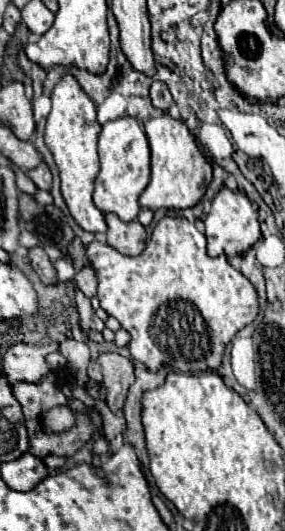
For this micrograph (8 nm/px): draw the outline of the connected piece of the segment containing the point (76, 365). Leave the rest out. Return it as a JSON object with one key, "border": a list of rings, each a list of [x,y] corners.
{"border":[[[64,340],[60,342],[60,352],[62,356],[68,360],[68,370],[70,374],[74,374],[78,378],[80,386],[88,384],[88,362],[90,362],[90,350],[86,346],[86,342],[76,342],[76,340]]]}

